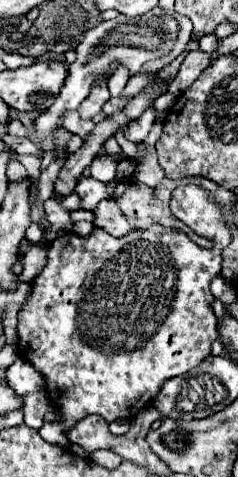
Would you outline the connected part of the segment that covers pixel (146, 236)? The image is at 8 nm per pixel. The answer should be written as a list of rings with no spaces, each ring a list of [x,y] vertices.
[[[153,225],[147,231],[133,231],[121,239],[109,235],[107,231],[101,231],[101,227],[95,227],[89,237],[65,233],[59,239],[55,239],[53,243],[49,243],[47,249],[49,249],[47,265],[31,283],[31,295],[19,313],[17,353],[23,359],[27,359],[45,377],[45,391],[47,391],[53,407],[59,409],[59,413],[61,413],[59,423],[61,423],[61,429],[65,435],[81,419],[85,419],[91,413],[101,415],[103,419],[107,419],[107,423],[121,421],[121,419],[133,419],[141,409],[145,409],[153,403],[153,399],[157,397],[157,391],[163,387],[163,383],[167,379],[173,379],[177,375],[191,371],[205,357],[211,355],[211,343],[219,337],[219,333],[217,333],[217,317],[209,305],[213,301],[209,283],[221,271],[221,251],[219,249],[203,249],[203,247],[195,245],[183,231],[165,229],[161,225]]]

